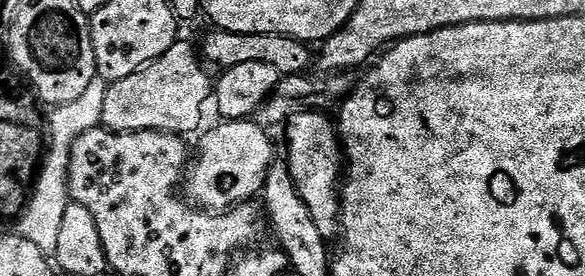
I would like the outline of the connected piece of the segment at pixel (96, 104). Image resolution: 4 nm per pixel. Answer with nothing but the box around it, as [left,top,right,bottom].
[17,77,108,257]

